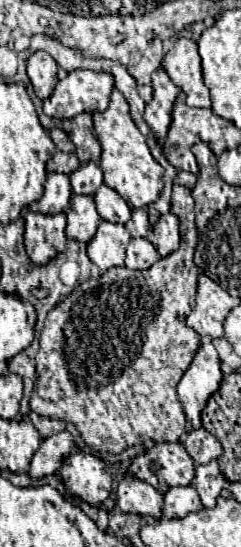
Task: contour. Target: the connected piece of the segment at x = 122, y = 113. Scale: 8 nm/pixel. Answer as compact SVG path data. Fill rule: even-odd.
M112 90L112 98L108 108L104 112L93 113L93 124L98 134L98 140L102 144L102 158L100 168L104 172L104 182L114 188L122 198L126 198L132 210L132 218L126 224L132 238L146 238L148 236L148 210L142 206L148 206L150 202L158 200L158 194L162 190L162 166L154 162L146 138L142 138L140 130L132 122L129 113L129 105L120 90Z

